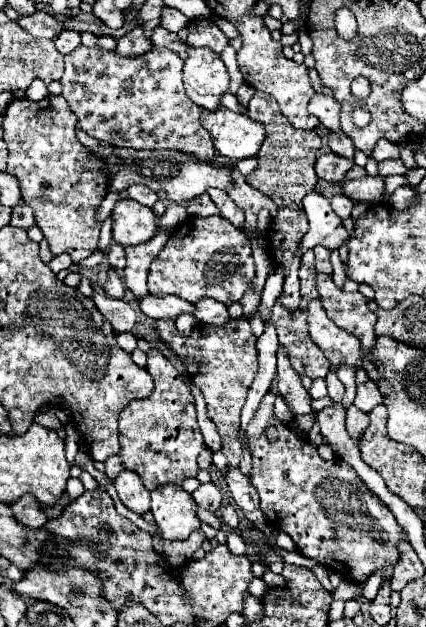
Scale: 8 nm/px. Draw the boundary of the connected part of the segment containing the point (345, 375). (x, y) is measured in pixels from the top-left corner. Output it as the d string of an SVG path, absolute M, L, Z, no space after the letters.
M338 366L336 370L336 376L338 380L346 386L346 394L344 394L344 406L350 406L354 402L354 396L356 396L356 370L362 368L362 366Z

